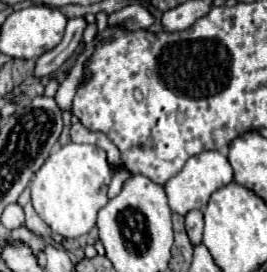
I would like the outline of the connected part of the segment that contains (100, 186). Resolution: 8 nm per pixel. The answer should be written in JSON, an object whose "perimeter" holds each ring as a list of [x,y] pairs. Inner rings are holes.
{"perimeter":[[[69,142],[53,152],[31,178],[29,188],[33,208],[53,232],[65,238],[79,238],[95,226],[99,208],[107,204],[109,182],[111,168],[105,152],[95,144]]]}

